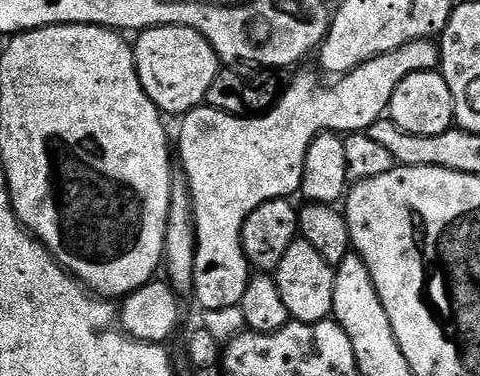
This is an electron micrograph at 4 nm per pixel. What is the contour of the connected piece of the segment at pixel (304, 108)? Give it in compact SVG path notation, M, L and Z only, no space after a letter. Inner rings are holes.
M420 38L414 42L403 44L403 48L395 48L395 52L387 52L378 58L367 60L359 68L355 68L349 74L342 74L336 79L334 86L317 86L317 78L313 74L301 74L289 87L285 90L285 95L276 99L275 105L268 112L256 118L237 118L233 114L227 112L219 112L215 108L207 105L196 106L194 110L190 110L188 114L180 119L181 122L181 139L176 139L175 150L181 153L181 166L183 177L189 183L189 198L193 202L193 233L195 235L195 284L193 285L192 297L197 298L197 302L205 310L229 310L240 307L243 300L243 292L247 292L247 284L251 277L251 267L245 258L245 253L241 247L241 233L243 232L243 224L247 220L247 216L251 216L251 212L255 212L255 208L259 208L259 204L267 204L267 200L275 200L276 198L289 198L296 195L301 189L301 181L304 174L304 157L307 156L307 150L311 147L312 141L318 134L325 131L336 132L344 136L347 134L355 134L358 132L368 131L371 124L375 124L380 118L386 117L389 109L389 101L391 96L395 96L395 88L399 88L399 84L403 84L403 80L407 80L407 76L411 76L415 72L423 72L424 70L437 70L441 64L441 48L436 41L428 38Z

